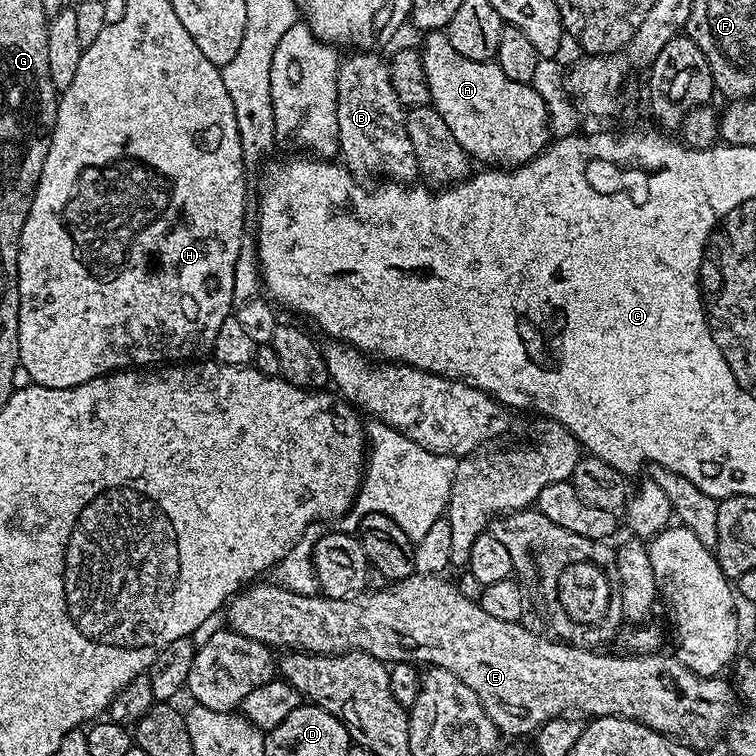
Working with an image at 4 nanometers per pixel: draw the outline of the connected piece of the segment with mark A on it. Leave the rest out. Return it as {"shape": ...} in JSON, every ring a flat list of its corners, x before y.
{"shape":[[447,31,427,33,420,52,430,86,430,104,458,138,473,161,485,160,488,166,515,166,530,162,550,143,548,106,531,84,514,82,491,60,462,58,450,46]]}

